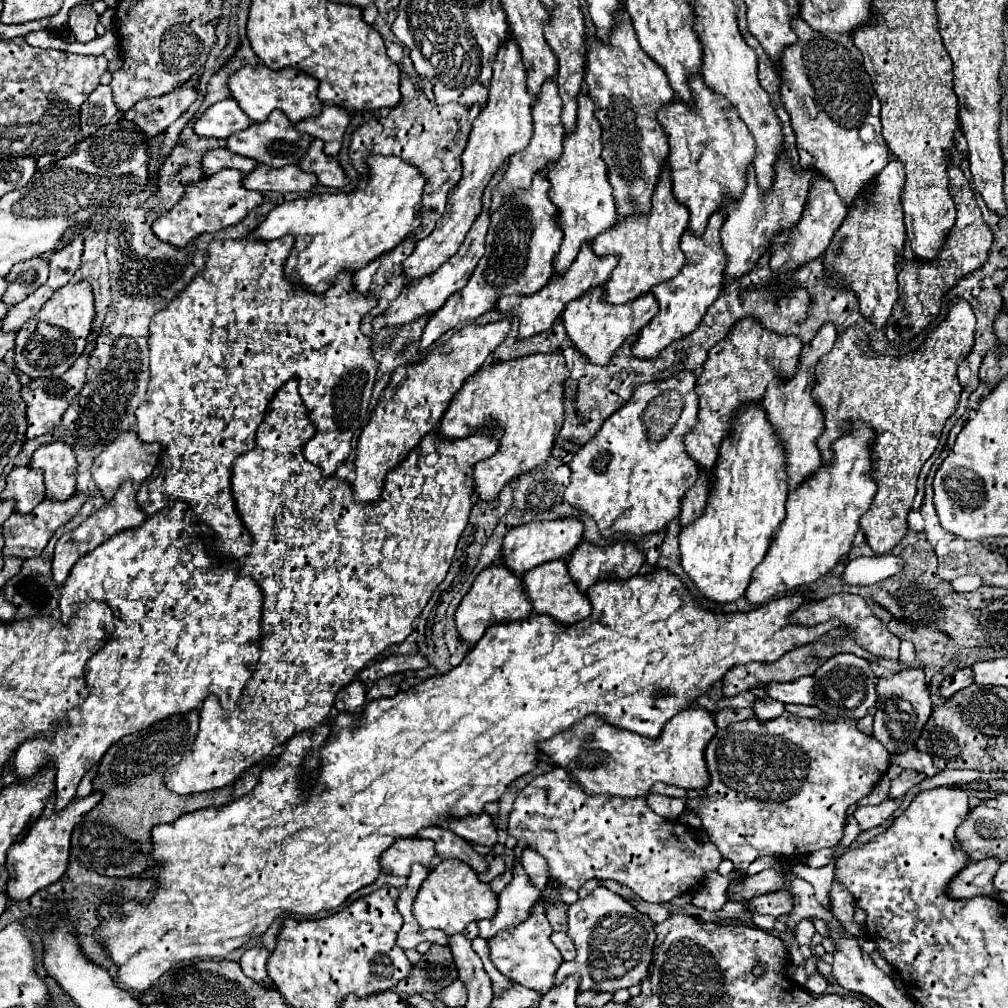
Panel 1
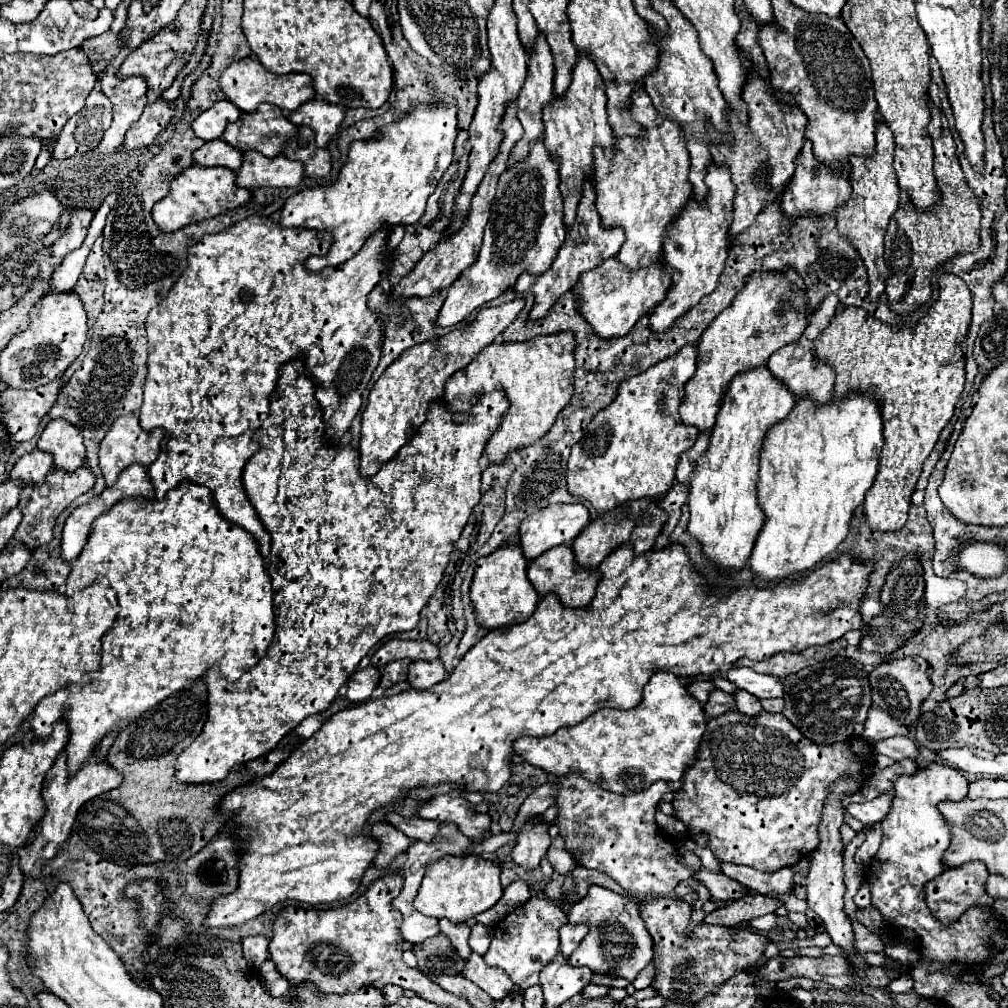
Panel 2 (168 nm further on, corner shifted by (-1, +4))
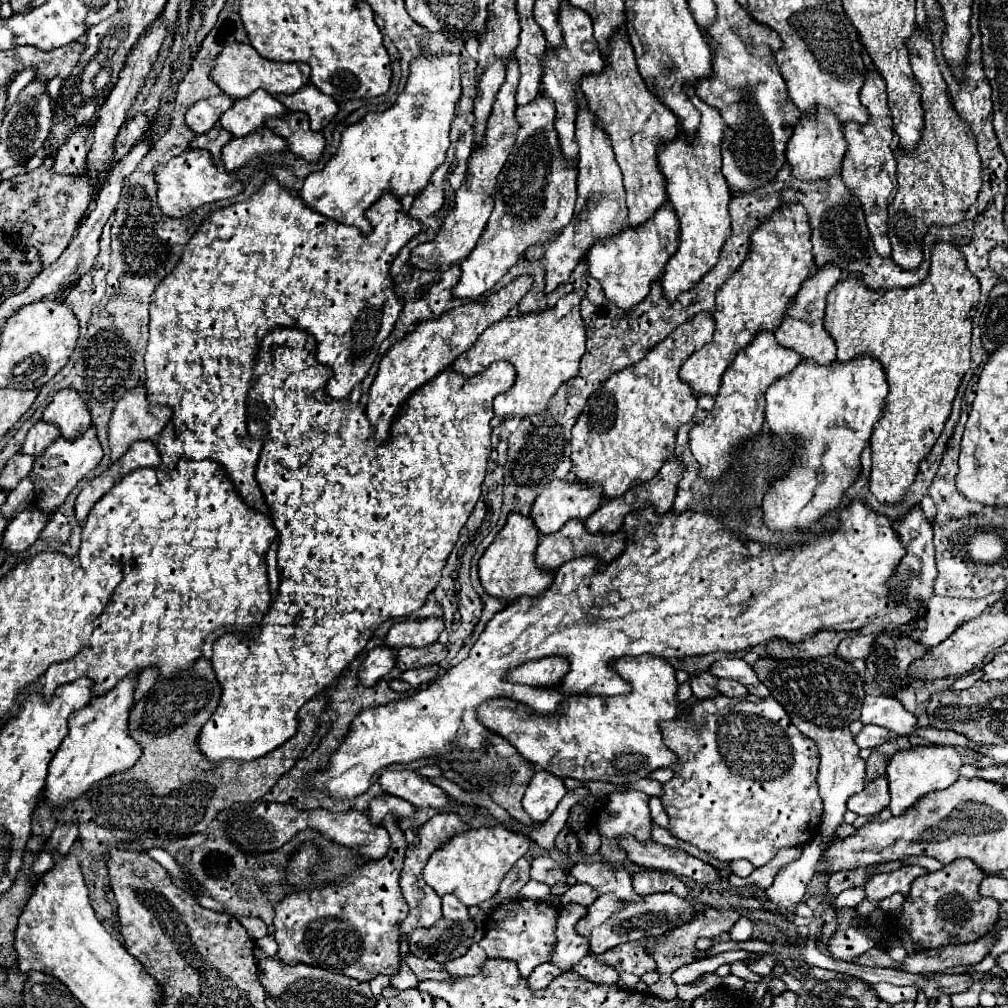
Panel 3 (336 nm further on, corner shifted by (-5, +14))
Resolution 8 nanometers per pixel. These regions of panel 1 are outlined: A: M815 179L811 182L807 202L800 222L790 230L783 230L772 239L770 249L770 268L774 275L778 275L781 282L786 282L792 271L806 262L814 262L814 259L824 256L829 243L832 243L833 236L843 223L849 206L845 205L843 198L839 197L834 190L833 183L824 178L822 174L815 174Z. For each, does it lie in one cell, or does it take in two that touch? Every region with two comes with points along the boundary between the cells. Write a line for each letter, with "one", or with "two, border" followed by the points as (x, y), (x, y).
A: one

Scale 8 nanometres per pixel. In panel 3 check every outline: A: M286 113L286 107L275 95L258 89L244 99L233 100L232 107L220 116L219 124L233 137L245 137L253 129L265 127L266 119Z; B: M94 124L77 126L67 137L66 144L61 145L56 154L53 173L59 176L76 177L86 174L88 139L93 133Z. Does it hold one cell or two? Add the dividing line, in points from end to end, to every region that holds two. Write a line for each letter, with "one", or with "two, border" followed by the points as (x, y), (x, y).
A: one
B: one

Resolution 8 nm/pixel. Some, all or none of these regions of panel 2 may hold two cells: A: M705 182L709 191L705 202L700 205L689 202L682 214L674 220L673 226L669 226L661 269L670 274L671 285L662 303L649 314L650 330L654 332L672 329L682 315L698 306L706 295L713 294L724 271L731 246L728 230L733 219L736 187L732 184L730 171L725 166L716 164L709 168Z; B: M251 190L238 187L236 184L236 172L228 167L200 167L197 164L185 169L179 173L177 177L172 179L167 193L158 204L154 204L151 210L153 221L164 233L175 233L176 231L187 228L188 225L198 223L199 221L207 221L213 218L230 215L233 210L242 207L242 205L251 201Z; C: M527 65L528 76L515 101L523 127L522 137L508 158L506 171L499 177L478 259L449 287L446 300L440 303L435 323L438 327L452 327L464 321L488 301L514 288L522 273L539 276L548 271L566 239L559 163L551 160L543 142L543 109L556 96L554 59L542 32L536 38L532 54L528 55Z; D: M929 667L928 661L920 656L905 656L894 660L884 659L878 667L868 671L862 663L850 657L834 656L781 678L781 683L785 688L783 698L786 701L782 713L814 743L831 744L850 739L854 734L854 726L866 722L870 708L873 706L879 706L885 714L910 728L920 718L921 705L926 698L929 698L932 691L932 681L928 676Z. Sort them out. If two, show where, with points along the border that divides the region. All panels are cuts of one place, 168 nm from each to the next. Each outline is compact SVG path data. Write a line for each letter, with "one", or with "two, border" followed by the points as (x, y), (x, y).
A: one
B: one
C: two, border (542, 140), (536, 141), (521, 161), (507, 168)
D: two, border (869, 671), (867, 679), (871, 689), (873, 705)

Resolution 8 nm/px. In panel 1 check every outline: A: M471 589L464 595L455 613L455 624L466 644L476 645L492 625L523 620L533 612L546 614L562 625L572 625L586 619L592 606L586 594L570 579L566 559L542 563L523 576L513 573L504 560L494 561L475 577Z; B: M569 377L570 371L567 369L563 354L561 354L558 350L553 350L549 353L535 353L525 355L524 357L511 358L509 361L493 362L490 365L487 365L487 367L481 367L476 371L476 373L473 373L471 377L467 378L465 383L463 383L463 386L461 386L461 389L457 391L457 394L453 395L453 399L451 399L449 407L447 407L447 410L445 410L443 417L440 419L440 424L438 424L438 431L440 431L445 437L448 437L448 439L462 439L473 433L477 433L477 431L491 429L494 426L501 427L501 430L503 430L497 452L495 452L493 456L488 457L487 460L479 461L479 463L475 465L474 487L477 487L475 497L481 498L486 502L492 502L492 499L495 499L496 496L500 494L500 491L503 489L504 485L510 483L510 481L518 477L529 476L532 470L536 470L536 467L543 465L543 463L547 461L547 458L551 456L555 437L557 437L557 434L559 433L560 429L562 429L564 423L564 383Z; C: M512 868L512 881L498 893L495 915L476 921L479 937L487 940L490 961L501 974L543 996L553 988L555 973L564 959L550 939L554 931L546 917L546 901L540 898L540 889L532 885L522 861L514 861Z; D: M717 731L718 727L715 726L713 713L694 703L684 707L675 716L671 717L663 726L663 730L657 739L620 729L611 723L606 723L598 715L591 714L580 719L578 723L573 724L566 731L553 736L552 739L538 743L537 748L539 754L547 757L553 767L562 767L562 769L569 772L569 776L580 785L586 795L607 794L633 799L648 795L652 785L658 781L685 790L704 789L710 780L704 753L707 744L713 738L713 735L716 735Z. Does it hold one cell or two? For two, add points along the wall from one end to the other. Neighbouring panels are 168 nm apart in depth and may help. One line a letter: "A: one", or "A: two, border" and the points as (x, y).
A: two, border (522, 576), (522, 585), (534, 611)
B: one
C: two, border (540, 898), (532, 905), (528, 916), (523, 921), (507, 929), (502, 929), (487, 940)
D: one

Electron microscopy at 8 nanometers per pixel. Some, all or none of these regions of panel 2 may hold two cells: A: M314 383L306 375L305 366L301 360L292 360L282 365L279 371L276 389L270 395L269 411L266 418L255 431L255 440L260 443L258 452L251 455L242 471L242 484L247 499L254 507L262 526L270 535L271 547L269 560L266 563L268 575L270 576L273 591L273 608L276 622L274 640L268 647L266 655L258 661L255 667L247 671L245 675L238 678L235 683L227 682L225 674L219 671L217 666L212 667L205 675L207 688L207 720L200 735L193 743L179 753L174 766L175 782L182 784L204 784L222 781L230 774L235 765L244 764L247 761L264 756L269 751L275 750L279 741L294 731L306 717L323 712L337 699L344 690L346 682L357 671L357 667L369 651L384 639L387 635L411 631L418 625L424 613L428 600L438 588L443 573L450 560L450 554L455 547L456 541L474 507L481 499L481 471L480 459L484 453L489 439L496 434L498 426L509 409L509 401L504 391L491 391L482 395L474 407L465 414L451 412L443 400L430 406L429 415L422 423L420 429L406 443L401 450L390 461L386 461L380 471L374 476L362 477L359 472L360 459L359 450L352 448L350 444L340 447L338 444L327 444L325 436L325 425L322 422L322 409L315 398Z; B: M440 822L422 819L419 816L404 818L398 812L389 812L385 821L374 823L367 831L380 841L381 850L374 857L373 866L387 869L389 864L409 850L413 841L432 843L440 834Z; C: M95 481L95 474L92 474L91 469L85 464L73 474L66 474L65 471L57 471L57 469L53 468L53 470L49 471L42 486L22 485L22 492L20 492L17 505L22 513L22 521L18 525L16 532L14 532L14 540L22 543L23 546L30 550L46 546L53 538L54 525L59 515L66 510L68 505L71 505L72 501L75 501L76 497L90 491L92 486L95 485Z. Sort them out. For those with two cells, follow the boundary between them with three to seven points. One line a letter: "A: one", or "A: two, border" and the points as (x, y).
A: one
B: two, border (384, 821), (389, 821), (413, 840)
C: one

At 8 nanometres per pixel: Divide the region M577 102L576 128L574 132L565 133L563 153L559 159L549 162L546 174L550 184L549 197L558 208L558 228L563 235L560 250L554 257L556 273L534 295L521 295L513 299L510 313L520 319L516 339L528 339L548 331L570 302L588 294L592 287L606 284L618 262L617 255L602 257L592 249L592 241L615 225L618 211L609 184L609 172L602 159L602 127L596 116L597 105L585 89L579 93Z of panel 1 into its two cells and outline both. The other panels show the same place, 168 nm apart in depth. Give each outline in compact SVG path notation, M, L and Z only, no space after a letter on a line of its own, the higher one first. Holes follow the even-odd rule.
M585 89L579 93L577 102L576 128L574 132L565 133L563 153L559 159L549 162L546 174L550 184L549 197L558 208L558 228L563 235L560 250L554 257L557 274L565 273L577 258L582 245L609 231L618 218L609 172L602 159L602 127L596 116L597 105Z
M586 242L579 250L579 254L567 271L563 274L554 273L549 279L547 285L534 293L534 295L521 295L513 299L513 309L511 315L516 315L520 319L518 336L516 339L532 338L532 335L538 335L543 331L548 331L553 322L563 314L563 311L574 299L581 298L581 295L588 294L592 287L598 287L606 284L610 279L613 268L618 262L617 255L598 256L592 249L592 242Z

